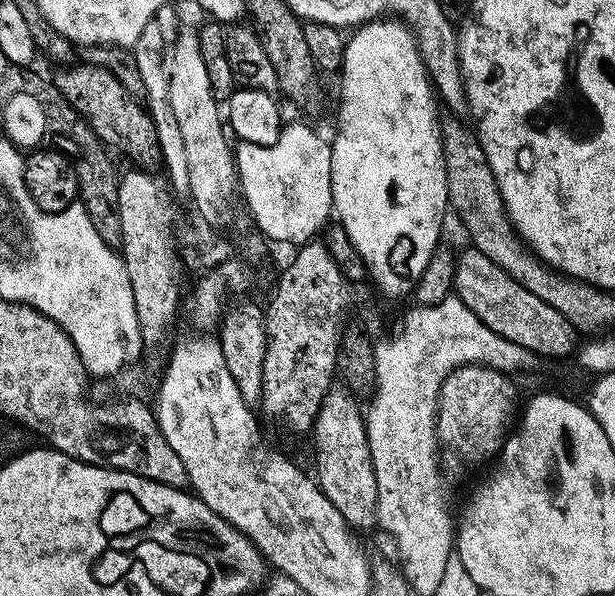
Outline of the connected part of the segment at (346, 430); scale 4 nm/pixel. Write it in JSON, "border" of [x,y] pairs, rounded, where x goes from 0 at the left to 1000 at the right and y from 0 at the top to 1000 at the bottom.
{"border":[[[556,649],[532,658],[512,700],[512,789],[519,822],[541,844],[554,871],[572,889],[610,888],[613,864],[613,797],[600,757],[597,708],[585,674]]]}

